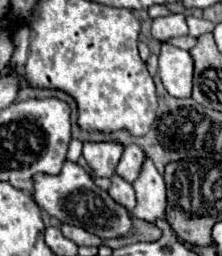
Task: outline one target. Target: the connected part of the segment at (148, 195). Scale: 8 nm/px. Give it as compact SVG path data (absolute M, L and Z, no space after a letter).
M145 157L141 173L137 181L133 181L133 189L137 193L137 205L133 209L133 215L137 219L155 221L157 217L165 217L165 181L149 157Z

